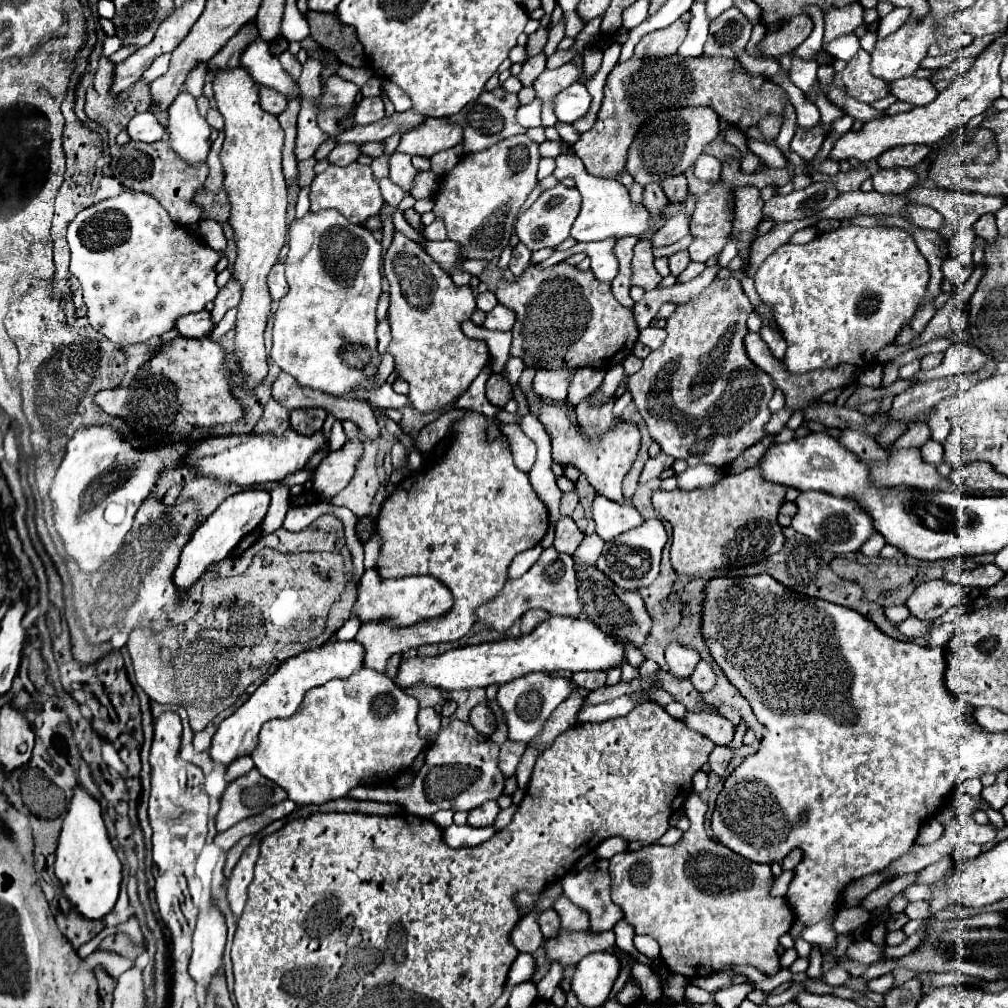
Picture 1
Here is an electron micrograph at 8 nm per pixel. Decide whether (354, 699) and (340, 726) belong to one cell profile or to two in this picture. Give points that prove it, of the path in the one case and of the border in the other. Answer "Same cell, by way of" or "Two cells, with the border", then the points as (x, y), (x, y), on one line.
Same cell, by way of (341, 726)

